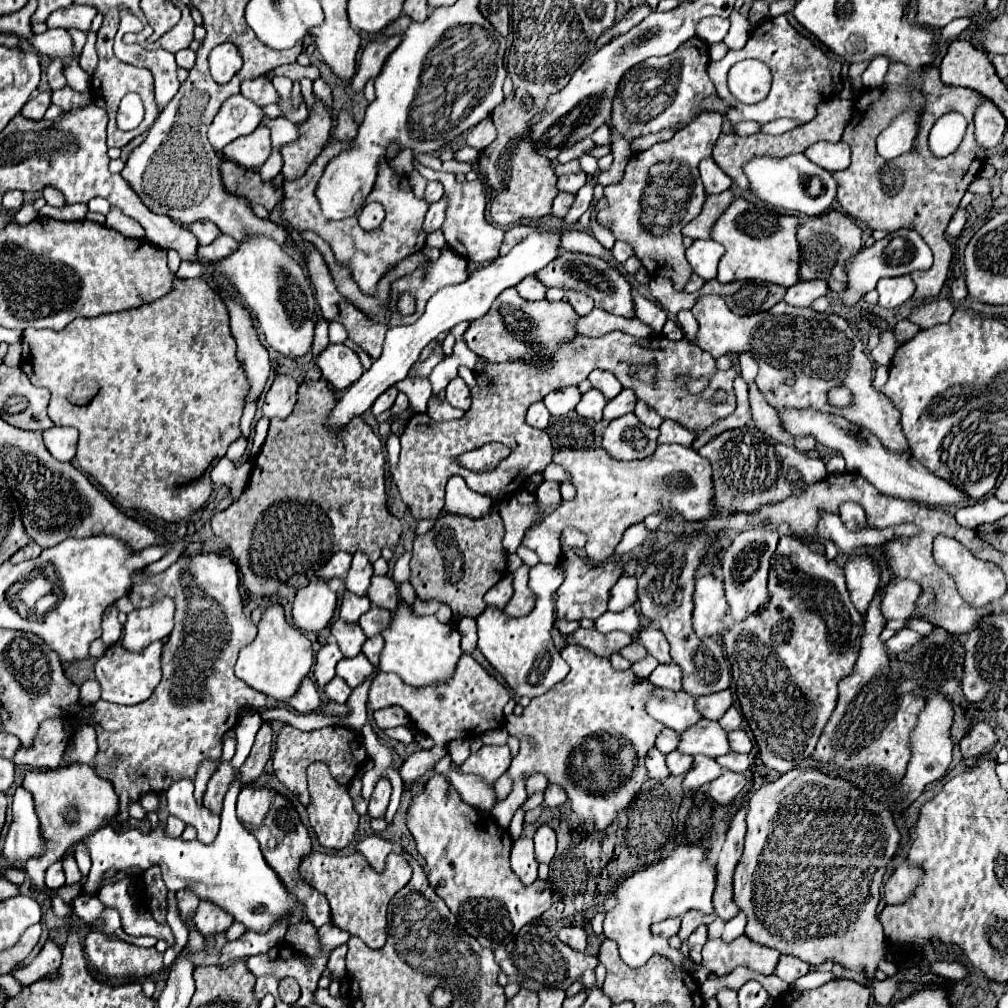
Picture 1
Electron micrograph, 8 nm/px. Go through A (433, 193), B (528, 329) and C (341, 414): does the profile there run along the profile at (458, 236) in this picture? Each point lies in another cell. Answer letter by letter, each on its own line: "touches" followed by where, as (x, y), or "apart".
A: touches (439, 182)
B: apart
C: touches (489, 262)

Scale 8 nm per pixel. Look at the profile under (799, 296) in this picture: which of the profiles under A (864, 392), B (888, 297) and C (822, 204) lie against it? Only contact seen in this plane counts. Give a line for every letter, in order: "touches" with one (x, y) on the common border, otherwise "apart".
A: touches (796, 306)
B: apart
C: apart

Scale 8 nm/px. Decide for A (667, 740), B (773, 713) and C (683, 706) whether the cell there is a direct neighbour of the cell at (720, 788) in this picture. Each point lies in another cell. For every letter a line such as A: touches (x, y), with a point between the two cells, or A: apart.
A: apart
B: apart
C: apart

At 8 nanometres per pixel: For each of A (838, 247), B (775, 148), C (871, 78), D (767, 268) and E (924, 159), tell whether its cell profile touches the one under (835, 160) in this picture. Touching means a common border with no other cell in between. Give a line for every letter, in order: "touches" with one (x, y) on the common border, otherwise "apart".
A: apart
B: touches (821, 140)
C: apart
D: apart
E: touches (850, 156)

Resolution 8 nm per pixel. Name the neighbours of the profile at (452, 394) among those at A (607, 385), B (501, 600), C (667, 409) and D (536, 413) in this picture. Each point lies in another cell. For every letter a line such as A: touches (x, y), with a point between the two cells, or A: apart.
A: apart
B: apart
C: touches (471, 399)
D: apart

